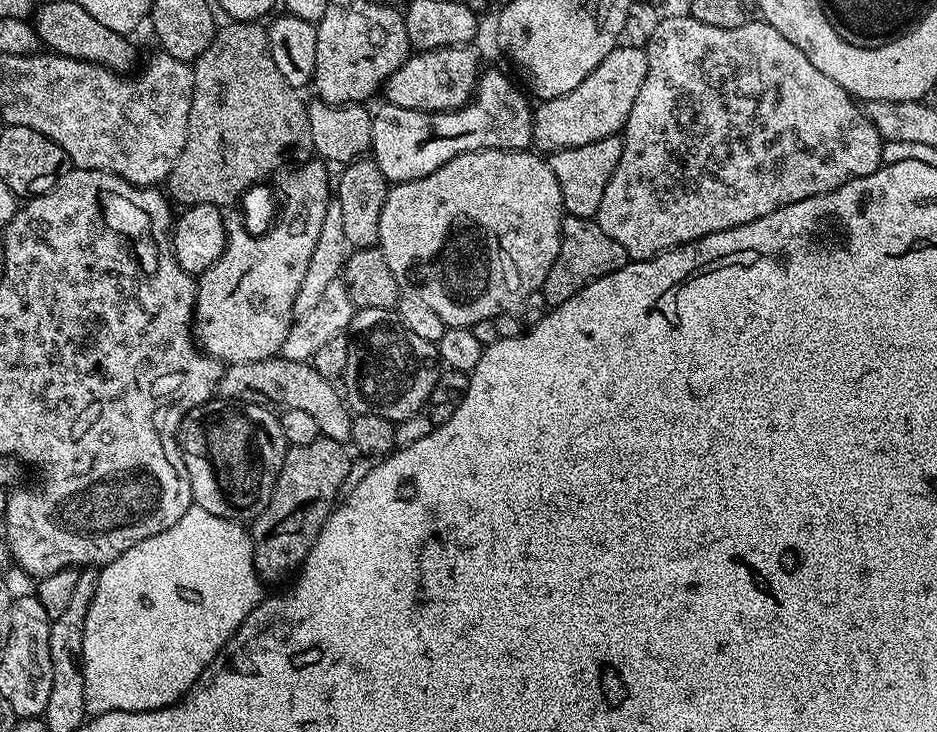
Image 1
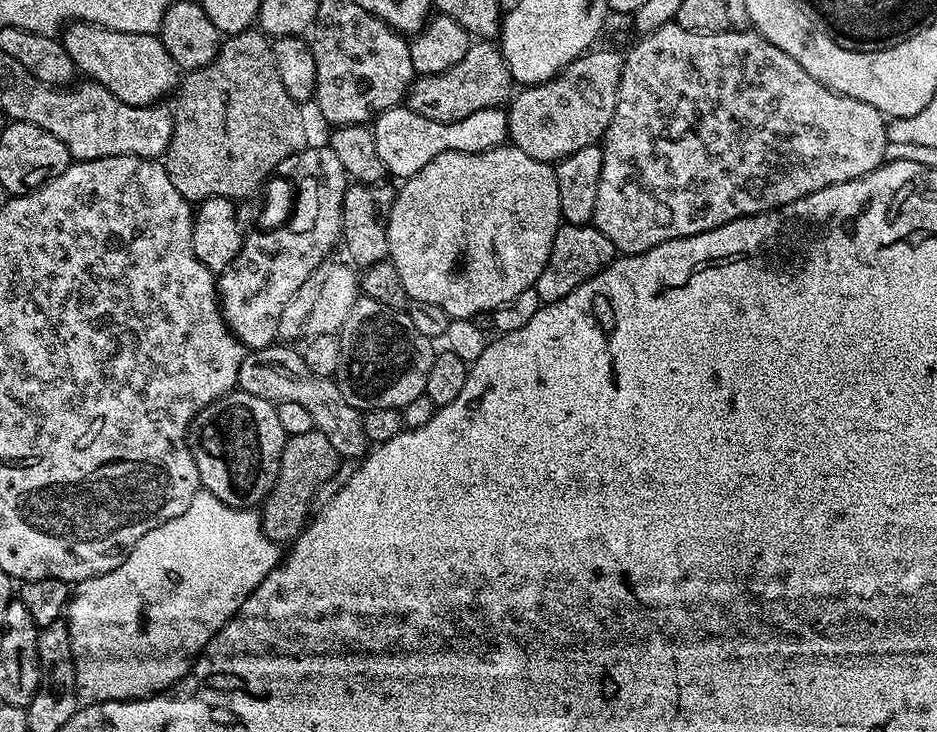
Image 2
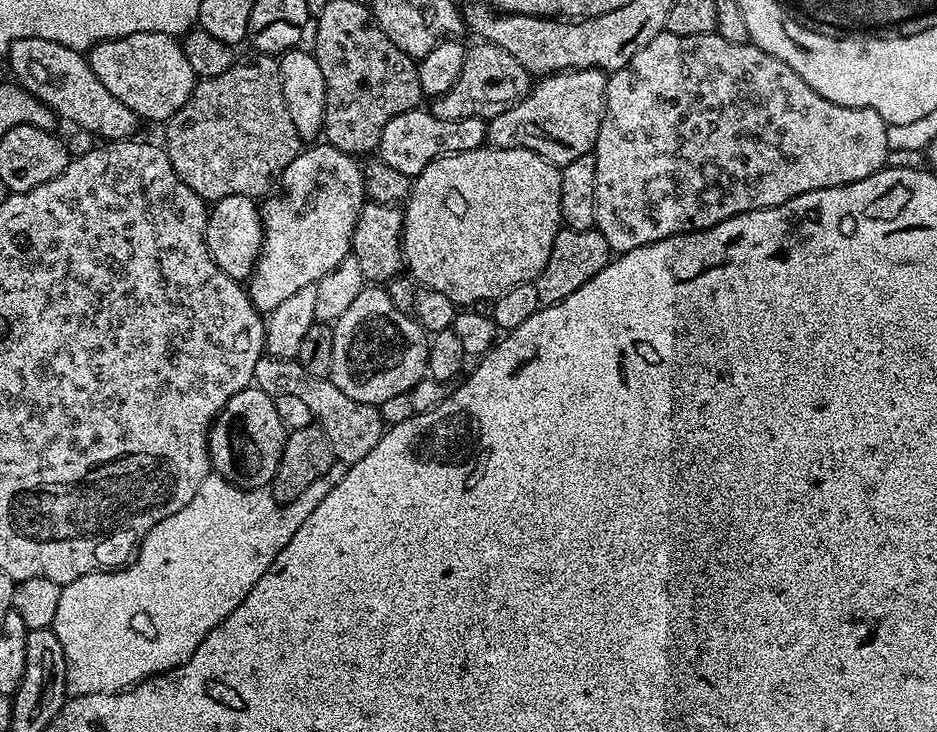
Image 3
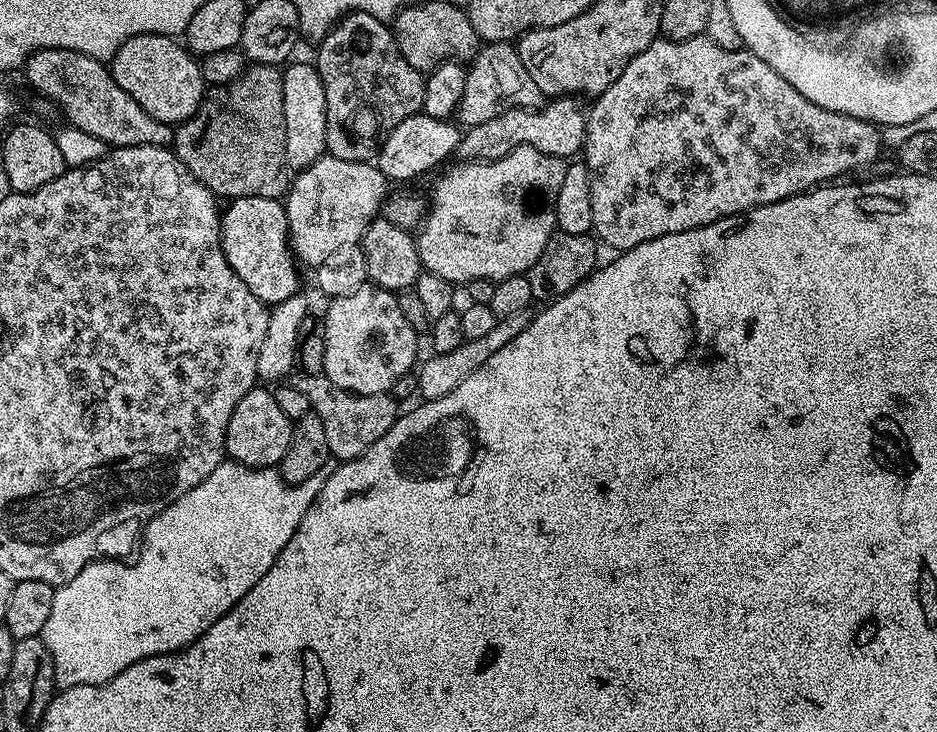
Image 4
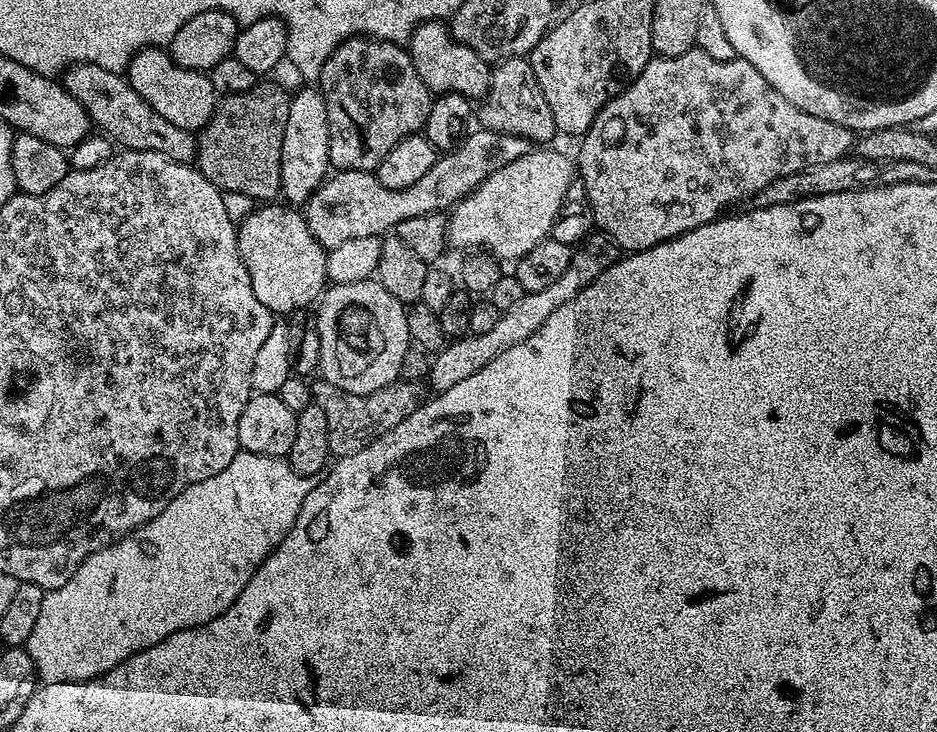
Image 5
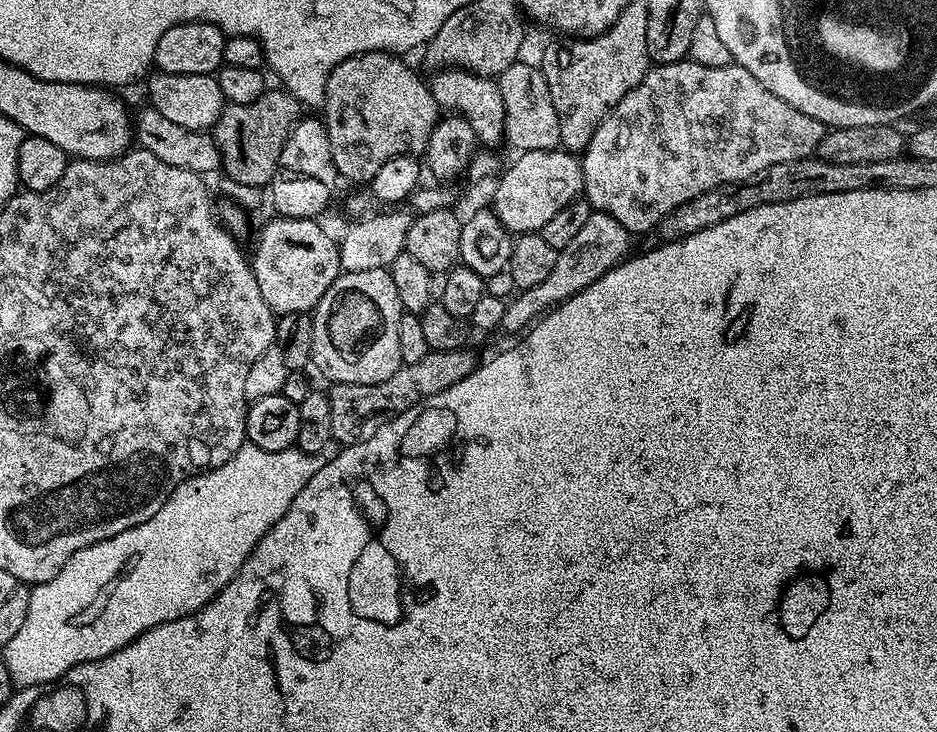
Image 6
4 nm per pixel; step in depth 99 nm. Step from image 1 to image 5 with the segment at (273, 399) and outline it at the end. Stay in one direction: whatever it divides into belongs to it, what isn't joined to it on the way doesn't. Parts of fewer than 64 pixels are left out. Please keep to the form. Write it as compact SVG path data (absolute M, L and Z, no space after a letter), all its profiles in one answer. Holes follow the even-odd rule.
M323 378L313 379L311 385L312 402L322 406L326 413L326 430L330 433L328 451L336 458L354 454L382 433L394 430L398 422L410 418L410 414L414 414L414 410L418 410L426 399L426 393L417 381L403 379L390 386L382 386L382 390L374 390L374 394L350 394Z

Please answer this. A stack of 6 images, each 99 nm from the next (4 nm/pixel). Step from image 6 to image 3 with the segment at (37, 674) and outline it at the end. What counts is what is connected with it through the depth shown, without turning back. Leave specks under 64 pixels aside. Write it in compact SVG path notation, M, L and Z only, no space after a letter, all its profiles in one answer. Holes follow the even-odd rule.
M333 459L330 470L325 476L318 478L318 482L311 484L304 493L298 494L296 500L291 500L285 505L277 502L268 488L239 488L229 480L209 474L202 482L202 486L198 486L198 494L194 494L194 498L190 498L190 502L186 502L186 506L182 506L182 510L178 510L178 514L170 514L170 518L162 518L162 522L158 522L158 526L154 526L144 535L144 540L138 545L138 551L131 563L115 570L91 572L74 582L63 585L51 630L58 638L58 642L62 644L62 654L66 658L68 696L125 692L127 688L142 683L149 676L159 676L161 672L170 672L186 663L194 654L194 650L198 650L198 646L202 646L206 634L210 634L210 630L214 630L214 626L222 623L239 606L242 598L246 598L246 594L250 594L250 590L254 590L254 582L258 582L258 578L262 578L262 574L266 574L270 570L274 558L278 558L278 554L282 554L282 549L286 546L286 542L290 542L290 538L294 538L298 526L302 526L302 522L306 522L306 518L310 518L314 506L318 506L318 502L322 502L322 498L326 498L326 494L330 494L330 490L334 490L334 486L338 486L338 482L342 482L342 478L346 478L347 469L348 465Z

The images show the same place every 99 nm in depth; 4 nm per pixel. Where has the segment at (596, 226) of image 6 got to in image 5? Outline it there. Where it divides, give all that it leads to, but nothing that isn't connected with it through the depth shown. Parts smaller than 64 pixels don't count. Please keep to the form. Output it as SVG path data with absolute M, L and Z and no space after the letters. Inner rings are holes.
M603 234L589 235L588 239L573 251L570 266L566 266L566 271L562 278L558 278L558 282L550 282L550 286L546 286L546 290L541 292L525 292L516 305L500 313L497 324L491 330L486 330L486 334L465 334L445 343L444 347L431 357L427 383L432 383L436 392L450 392L452 387L462 382L462 378L476 376L478 370L482 370L491 360L497 359L500 353L507 352L510 346L524 344L526 338L539 333L542 322L546 322L550 314L558 310L558 306L571 304L583 288L589 288L593 282L601 279L604 273L617 263L616 255L618 249L613 240Z

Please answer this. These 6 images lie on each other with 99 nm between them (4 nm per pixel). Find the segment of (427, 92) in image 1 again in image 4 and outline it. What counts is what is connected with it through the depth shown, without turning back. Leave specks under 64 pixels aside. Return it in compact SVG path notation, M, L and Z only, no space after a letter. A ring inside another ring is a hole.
M485 43L467 65L466 90L462 90L462 102L458 102L455 119L469 129L490 122L490 118L498 118L503 112L519 108L539 109L545 100L534 78L530 78L530 70L526 70L519 51L511 43Z

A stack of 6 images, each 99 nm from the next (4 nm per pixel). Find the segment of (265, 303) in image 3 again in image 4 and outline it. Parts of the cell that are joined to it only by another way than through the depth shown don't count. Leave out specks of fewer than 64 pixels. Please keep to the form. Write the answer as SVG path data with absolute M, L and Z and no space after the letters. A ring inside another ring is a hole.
M327 154L319 156L310 167L299 169L299 172L310 180L314 200L312 204L300 204L300 218L294 220L294 226L288 226L288 238L297 261L301 265L309 264L309 269L315 270L334 254L334 250L363 241L364 231L381 215L390 195L390 182L375 163L334 158Z

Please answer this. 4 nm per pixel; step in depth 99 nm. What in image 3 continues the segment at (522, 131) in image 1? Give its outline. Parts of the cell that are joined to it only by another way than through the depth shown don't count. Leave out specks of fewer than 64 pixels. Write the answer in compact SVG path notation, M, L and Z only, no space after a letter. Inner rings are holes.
M417 110L398 114L398 118L390 118L390 122L386 122L386 130L382 130L378 156L386 166L394 166L394 170L402 170L402 174L415 178L432 160L455 152L474 150L481 147L485 140L485 121L478 118L443 120L432 115L431 111Z

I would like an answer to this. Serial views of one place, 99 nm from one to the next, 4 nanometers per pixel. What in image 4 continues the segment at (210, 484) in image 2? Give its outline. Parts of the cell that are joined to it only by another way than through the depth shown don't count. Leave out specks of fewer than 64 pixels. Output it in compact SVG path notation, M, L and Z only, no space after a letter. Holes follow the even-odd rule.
M263 387L251 388L244 395L242 402L234 406L234 414L230 414L230 422L226 426L224 451L227 459L235 460L237 464L244 464L248 468L276 468L286 454L292 437L293 421L282 414L271 391Z

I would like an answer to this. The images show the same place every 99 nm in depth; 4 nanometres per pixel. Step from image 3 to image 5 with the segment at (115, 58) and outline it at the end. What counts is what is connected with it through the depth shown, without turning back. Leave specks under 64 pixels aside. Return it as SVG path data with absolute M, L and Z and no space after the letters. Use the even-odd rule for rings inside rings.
M163 47L140 49L128 63L126 79L130 87L150 107L158 110L162 118L166 118L166 122L174 122L174 126L182 126L187 132L199 133L216 113L218 94L212 85L211 75L194 68L183 68L174 63L171 55Z

